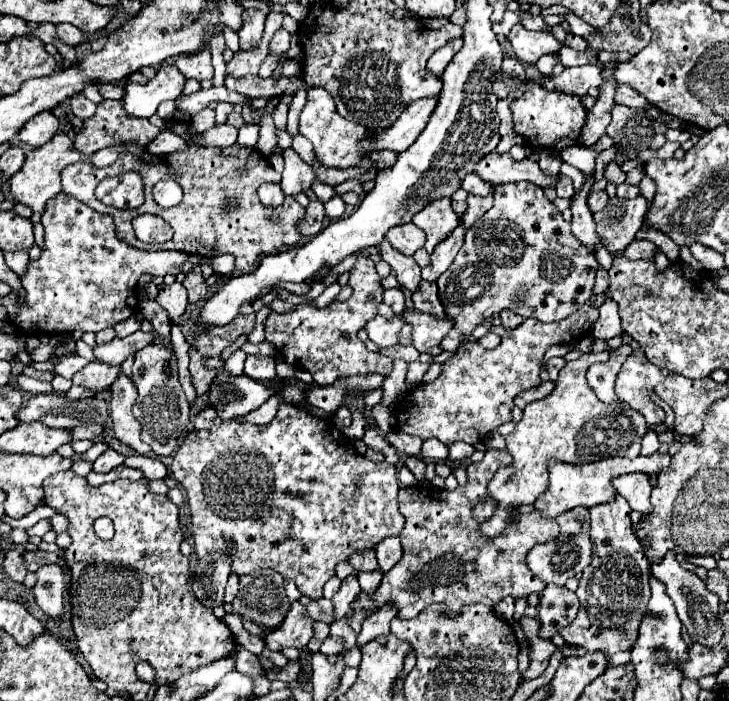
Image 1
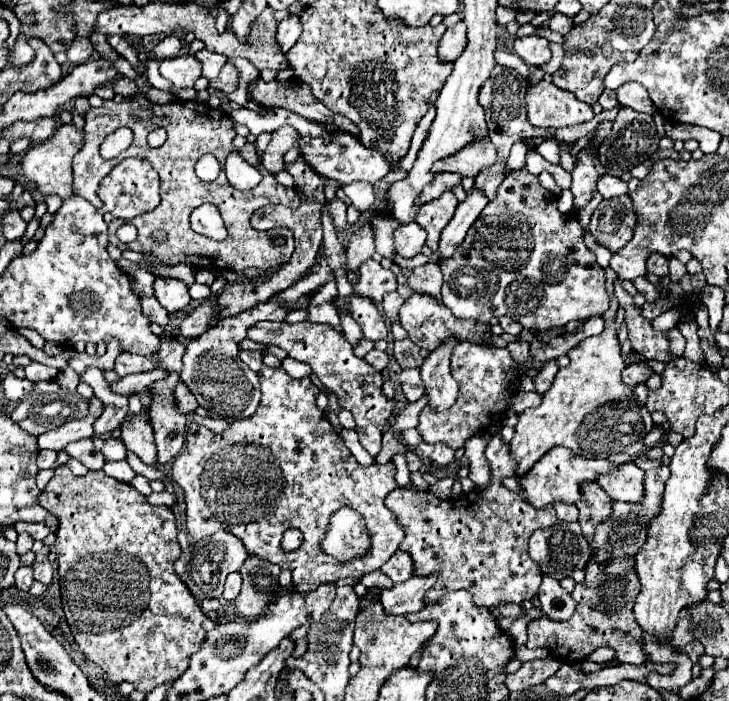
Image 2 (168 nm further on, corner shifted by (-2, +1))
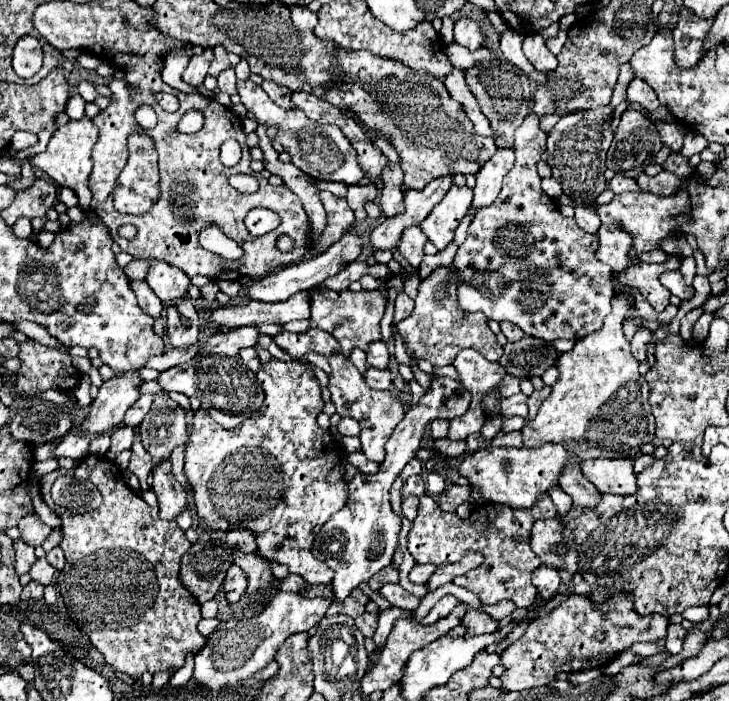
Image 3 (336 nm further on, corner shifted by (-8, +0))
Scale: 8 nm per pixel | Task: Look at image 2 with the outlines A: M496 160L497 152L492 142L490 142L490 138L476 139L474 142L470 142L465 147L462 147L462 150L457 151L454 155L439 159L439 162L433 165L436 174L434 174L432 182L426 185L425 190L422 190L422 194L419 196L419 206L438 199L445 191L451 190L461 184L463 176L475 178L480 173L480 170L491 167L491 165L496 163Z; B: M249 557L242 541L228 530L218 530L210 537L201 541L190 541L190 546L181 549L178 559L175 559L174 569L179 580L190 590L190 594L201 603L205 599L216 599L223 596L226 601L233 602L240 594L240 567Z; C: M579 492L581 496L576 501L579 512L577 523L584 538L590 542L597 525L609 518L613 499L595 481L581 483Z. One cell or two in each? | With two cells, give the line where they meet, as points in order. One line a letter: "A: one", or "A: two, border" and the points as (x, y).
A: two, border (436, 173), (447, 171), (463, 175)
B: two, border (238, 572), (232, 571), (225, 578), (222, 595)
C: one

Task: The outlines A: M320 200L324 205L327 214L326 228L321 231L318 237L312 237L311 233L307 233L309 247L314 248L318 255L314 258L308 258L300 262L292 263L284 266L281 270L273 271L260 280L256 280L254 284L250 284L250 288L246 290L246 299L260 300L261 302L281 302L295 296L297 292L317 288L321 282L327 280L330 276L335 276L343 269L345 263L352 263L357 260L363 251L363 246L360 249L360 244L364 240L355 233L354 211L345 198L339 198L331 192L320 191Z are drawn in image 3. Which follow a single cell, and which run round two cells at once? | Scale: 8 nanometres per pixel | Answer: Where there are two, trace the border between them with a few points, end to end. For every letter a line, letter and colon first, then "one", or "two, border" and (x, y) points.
A: two, border (353, 230), (348, 229), (335, 242), (318, 253)

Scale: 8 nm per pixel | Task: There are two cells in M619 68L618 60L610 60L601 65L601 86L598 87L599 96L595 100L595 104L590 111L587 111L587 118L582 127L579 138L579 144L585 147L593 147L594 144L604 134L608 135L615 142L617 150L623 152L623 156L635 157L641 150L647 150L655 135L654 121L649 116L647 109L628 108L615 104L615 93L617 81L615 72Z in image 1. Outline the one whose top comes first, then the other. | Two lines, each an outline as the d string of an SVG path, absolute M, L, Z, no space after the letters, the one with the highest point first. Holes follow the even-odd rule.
M610 60L601 65L601 86L598 87L599 96L590 111L582 127L579 144L585 147L593 147L611 122L611 110L615 106L615 93L617 81L615 72L619 68L618 60Z
M615 104L605 134L614 140L617 150L623 152L623 156L633 158L641 150L649 148L655 135L654 121L647 109Z

